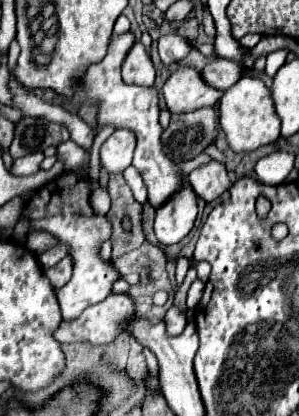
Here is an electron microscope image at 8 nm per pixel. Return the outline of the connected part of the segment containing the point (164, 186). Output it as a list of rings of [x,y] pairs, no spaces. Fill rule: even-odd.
[[[128,30],[124,34],[114,34],[112,42],[108,46],[108,52],[104,56],[104,60],[90,64],[88,70],[84,72],[84,76],[80,76],[74,82],[74,94],[68,102],[62,102],[62,108],[66,108],[68,112],[78,114],[80,106],[86,100],[96,102],[96,124],[92,126],[92,134],[96,136],[104,126],[114,126],[116,130],[130,130],[136,134],[136,152],[134,152],[134,168],[142,174],[144,184],[148,188],[148,200],[150,204],[156,208],[160,206],[170,194],[172,190],[176,190],[180,186],[180,182],[186,178],[172,160],[168,160],[162,152],[160,146],[160,134],[162,134],[162,126],[158,124],[158,92],[154,88],[146,88],[146,86],[134,86],[134,84],[126,84],[120,76],[122,64],[128,56],[128,50],[138,42],[138,36]]]

